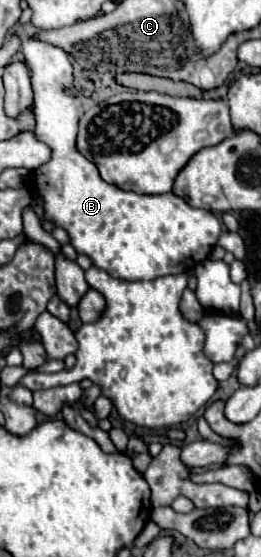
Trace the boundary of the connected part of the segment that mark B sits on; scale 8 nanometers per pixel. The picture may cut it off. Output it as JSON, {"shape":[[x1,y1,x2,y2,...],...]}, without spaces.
{"shape":[[26,37,22,41,22,53,26,57,26,65,32,71,34,113,36,113,34,133,52,149,52,159,46,165,38,167,32,175,34,189,44,197,44,219,52,219,58,227,64,227,78,253,88,255,96,267,108,271,112,277,118,279,138,281,192,271,200,261,208,259,222,231,222,225,212,215,212,211,190,207,182,197,176,197,174,193,140,195,106,183,100,177,96,165,76,151,78,119,84,113,84,101,80,97,70,95,72,63,68,53,64,53,64,49,56,49,56,45,48,45,48,41,36,41,36,37]]}

